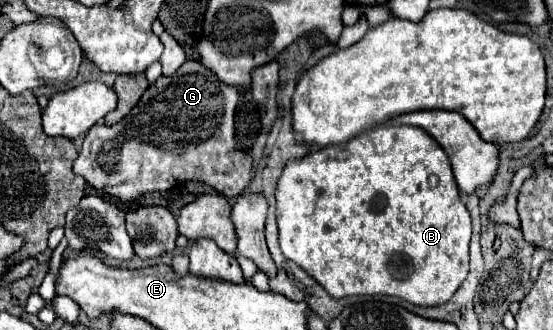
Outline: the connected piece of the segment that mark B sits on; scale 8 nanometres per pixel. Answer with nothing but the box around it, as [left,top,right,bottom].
[276,124,472,306]

